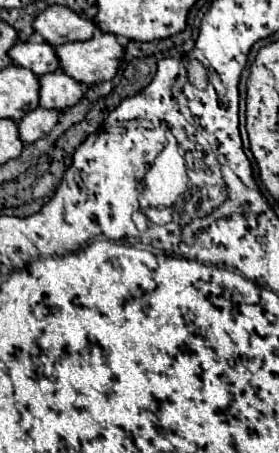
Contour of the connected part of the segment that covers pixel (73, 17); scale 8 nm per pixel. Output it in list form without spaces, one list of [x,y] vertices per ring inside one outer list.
[[[52,5],[42,11],[34,23],[34,33],[38,33],[48,45],[58,47],[68,41],[86,41],[94,35],[94,21],[82,19],[76,11],[60,5]]]

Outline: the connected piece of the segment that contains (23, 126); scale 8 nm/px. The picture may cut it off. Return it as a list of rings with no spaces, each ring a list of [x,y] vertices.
[[[34,109],[30,111],[20,123],[18,123],[18,131],[20,131],[20,141],[30,145],[42,137],[46,137],[52,127],[58,123],[58,111],[48,111],[48,109]]]

